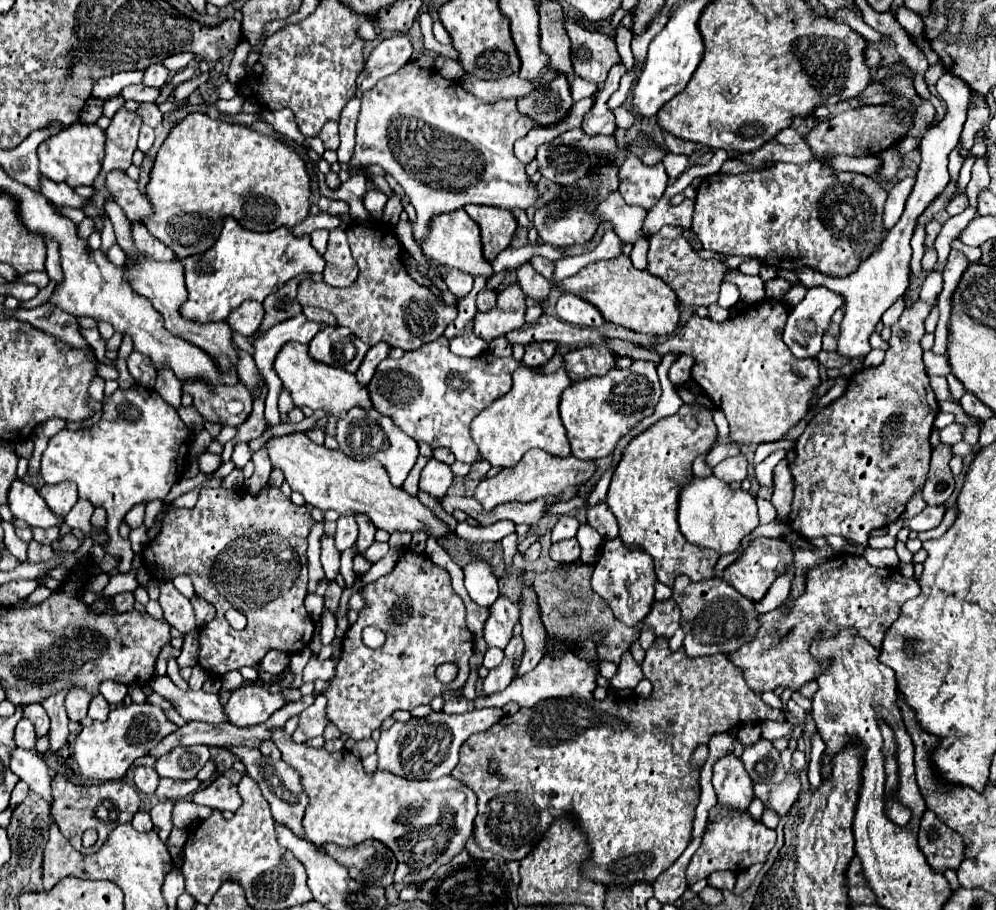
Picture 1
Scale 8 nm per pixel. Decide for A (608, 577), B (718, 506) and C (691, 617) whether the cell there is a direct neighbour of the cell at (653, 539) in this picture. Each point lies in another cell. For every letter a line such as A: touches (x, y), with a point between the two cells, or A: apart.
A: touches (642, 550)
B: touches (679, 526)
C: touches (689, 578)

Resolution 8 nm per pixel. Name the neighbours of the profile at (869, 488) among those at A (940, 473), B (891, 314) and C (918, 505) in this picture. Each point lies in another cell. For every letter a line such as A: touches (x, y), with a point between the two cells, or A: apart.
A: touches (927, 470)
B: touches (899, 317)
C: touches (907, 503)

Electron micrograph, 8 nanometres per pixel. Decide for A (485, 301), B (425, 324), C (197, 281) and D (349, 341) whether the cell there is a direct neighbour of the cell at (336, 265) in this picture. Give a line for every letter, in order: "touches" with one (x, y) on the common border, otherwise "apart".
A: apart
B: touches (353, 259)
C: touches (325, 263)
D: apart

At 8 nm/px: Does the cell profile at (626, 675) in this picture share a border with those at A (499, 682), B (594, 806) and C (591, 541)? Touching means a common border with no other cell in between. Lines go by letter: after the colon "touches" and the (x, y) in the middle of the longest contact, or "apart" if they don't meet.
A: apart
B: touches (642, 671)
C: apart

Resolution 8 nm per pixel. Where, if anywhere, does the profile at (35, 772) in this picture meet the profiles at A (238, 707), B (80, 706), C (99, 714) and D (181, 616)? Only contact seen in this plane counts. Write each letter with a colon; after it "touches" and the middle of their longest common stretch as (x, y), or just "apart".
A: apart
B: apart
C: apart
D: apart

